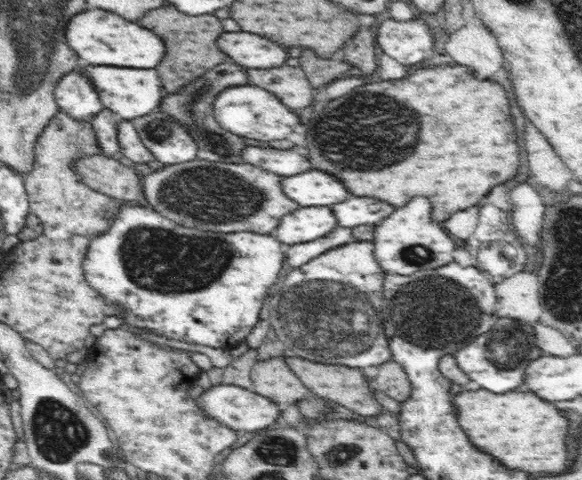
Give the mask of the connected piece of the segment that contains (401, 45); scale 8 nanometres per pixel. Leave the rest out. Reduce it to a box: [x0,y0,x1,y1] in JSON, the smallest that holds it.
[376,18,435,65]

